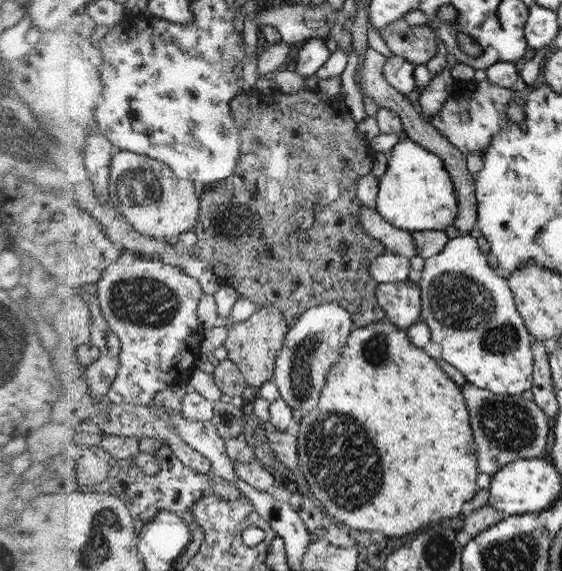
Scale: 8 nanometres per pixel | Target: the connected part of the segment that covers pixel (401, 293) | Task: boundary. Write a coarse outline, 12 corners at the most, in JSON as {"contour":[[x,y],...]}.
{"contour":[[417,282],[379,283],[384,320],[407,329],[421,320]]}

